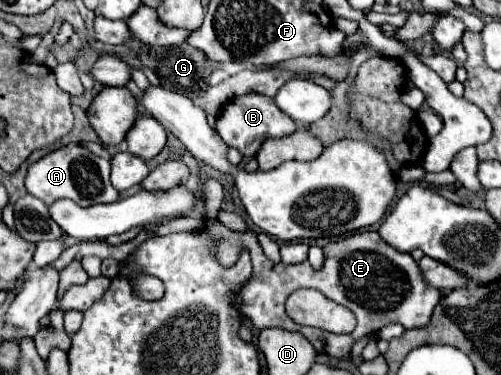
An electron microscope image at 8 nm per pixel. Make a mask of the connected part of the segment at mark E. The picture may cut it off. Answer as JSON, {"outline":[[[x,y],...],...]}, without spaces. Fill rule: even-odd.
{"outline":[[[207,219],[203,231],[210,238],[217,239],[219,245],[216,248],[216,258],[219,265],[223,265],[223,267],[231,267],[237,261],[242,248],[249,249],[251,261],[253,261],[253,275],[233,297],[233,307],[237,311],[241,311],[253,323],[253,327],[257,327],[259,331],[271,329],[271,327],[285,329],[285,331],[297,331],[297,333],[305,335],[319,353],[329,353],[337,359],[347,357],[351,351],[351,345],[355,341],[359,341],[365,335],[377,333],[385,325],[399,323],[405,329],[429,325],[433,309],[445,297],[437,287],[431,287],[423,279],[423,273],[421,273],[417,261],[409,253],[399,253],[399,251],[391,249],[387,243],[383,243],[383,239],[379,237],[377,231],[361,231],[361,233],[355,233],[355,235],[349,235],[345,239],[325,245],[323,247],[325,263],[323,263],[323,269],[319,269],[319,271],[311,269],[309,261],[299,263],[299,265],[285,265],[285,263],[273,265],[265,257],[261,245],[257,241],[257,233],[251,229],[233,231],[227,225],[223,225],[219,219]],[[297,289],[319,289],[329,299],[349,307],[357,315],[355,331],[349,335],[337,335],[331,331],[315,329],[315,327],[295,325],[285,311],[285,301]]]}

